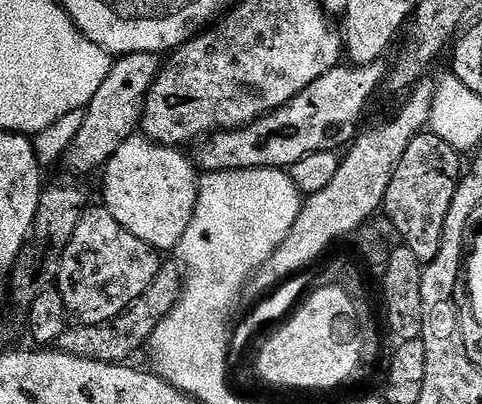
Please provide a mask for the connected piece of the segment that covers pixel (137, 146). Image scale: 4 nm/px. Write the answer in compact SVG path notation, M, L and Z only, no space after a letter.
M133 136L124 141L102 170L104 209L112 213L126 232L138 236L138 240L157 252L175 251L179 247L196 207L198 170L191 157L180 153L184 152Z

